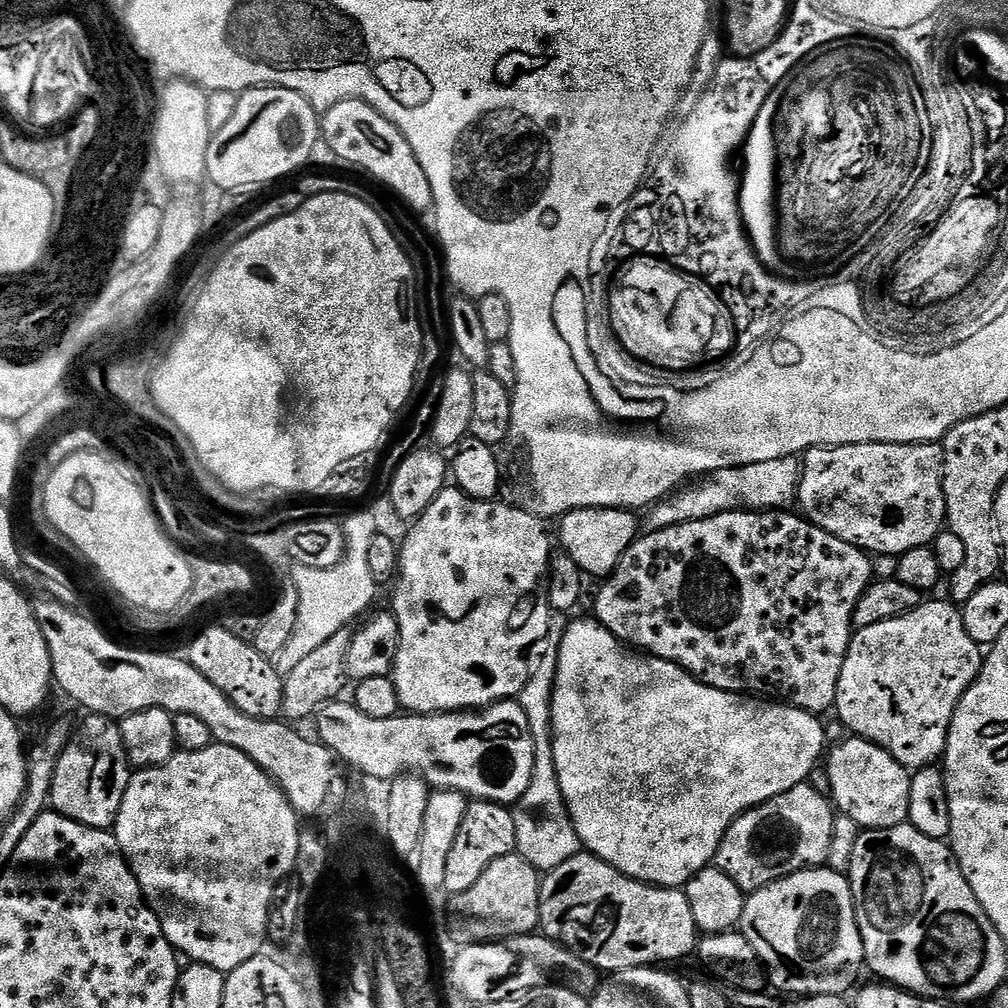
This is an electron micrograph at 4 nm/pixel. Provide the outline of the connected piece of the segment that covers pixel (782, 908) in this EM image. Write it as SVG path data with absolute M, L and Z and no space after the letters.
M827 866L795 872L751 893L744 901L744 913L738 928L750 946L754 946L758 958L764 964L764 971L768 973L771 987L776 987L780 992L793 992L796 998L844 996L857 987L856 979L860 971L863 973L866 968L852 887L845 873L836 872Z

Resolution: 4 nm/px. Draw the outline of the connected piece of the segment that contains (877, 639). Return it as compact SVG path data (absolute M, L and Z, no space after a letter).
M941 598L941 600L925 599L917 608L902 614L898 618L890 618L886 622L874 622L874 626L856 628L853 631L852 641L846 654L846 662L842 662L842 674L838 678L834 712L840 723L853 737L869 740L880 748L884 748L902 767L909 770L927 768L935 765L943 757L944 748L948 744L948 731L950 730L950 722L954 718L954 710L966 694L966 690L978 678L982 665L984 665L984 656L982 655L981 645L976 644L974 638L970 638L970 634L966 634L963 611L944 598Z

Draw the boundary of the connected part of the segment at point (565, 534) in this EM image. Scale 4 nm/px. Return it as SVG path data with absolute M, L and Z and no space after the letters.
M575 508L573 512L566 512L559 517L558 524L560 524L559 547L570 554L570 558L574 558L574 562L578 562L580 571L588 578L611 576L613 570L618 566L622 554L626 554L626 550L636 541L636 537L642 528L637 513L627 508Z

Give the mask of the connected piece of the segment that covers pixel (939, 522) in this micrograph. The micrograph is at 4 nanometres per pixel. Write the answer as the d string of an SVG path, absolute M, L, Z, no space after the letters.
M933 442L930 444L837 444L822 448L810 448L802 456L798 508L811 524L816 524L822 530L834 534L834 538L842 538L842 542L850 542L850 546L860 548L863 552L869 554L899 558L902 554L906 554L906 550L929 547L946 524L944 514L943 447L939 443Z

